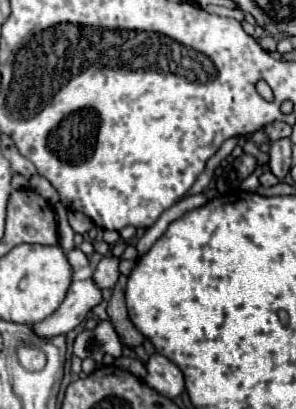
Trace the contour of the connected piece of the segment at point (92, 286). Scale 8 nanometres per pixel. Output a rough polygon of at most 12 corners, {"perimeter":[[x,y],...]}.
{"perimeter":[[92,277],[74,281],[64,303],[34,333],[54,337],[78,327],[102,293]]}

